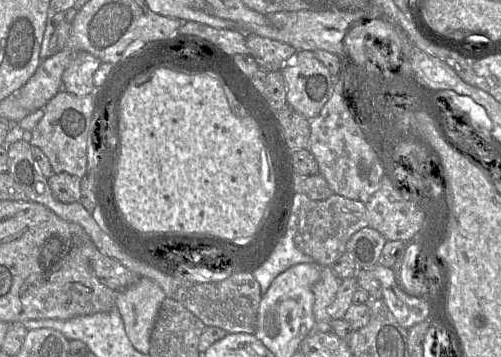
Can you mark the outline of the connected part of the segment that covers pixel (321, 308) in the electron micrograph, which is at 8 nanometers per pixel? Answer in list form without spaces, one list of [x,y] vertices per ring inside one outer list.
[[[321,266],[320,279],[313,286],[315,325],[312,332],[332,331],[328,307],[334,301],[340,284],[341,279],[336,276],[331,266]]]

